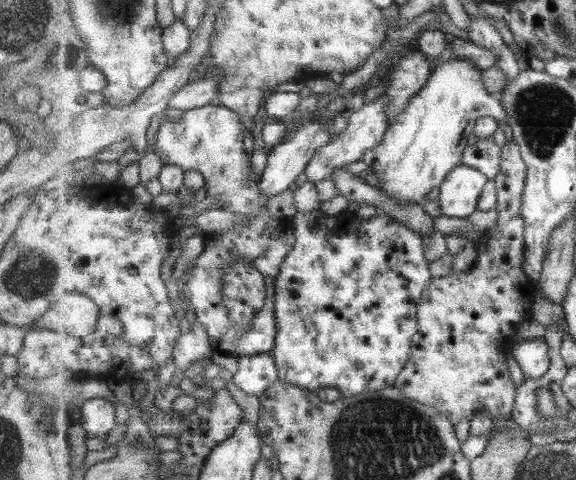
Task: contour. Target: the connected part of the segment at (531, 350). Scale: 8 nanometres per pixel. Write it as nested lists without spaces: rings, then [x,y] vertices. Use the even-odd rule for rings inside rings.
[[[544,336],[537,339],[528,339],[514,344],[512,361],[516,361],[523,369],[527,379],[543,377],[551,367],[549,346]]]

